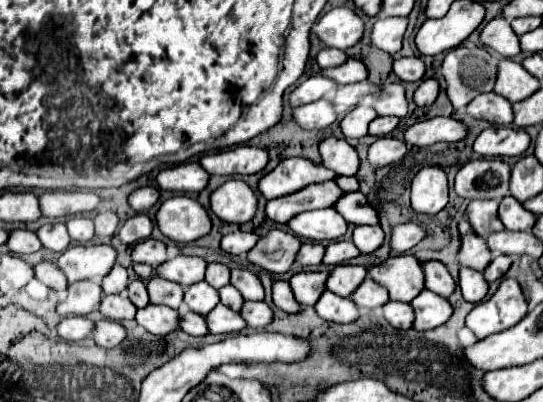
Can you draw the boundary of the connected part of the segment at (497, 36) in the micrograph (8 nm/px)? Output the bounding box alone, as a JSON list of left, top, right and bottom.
[481,18,521,58]

